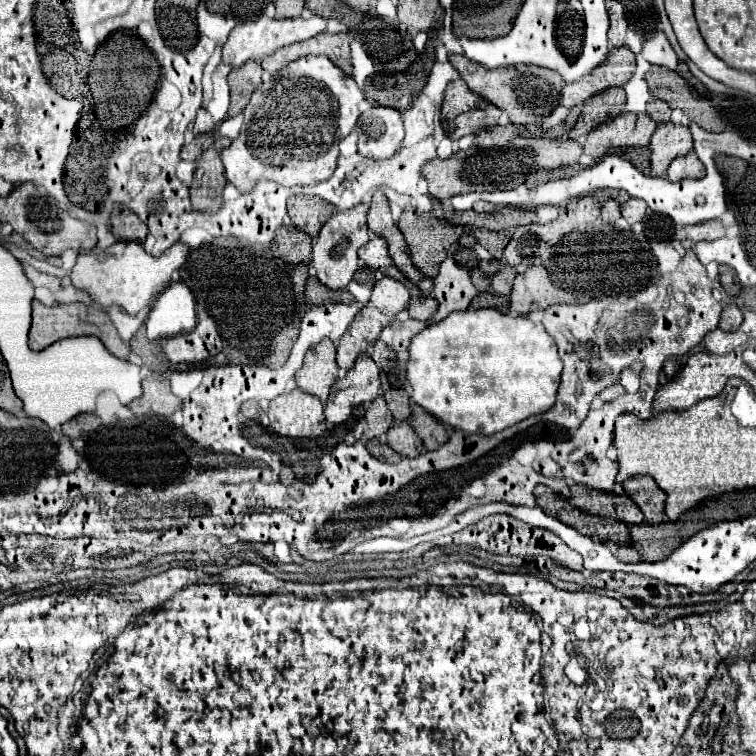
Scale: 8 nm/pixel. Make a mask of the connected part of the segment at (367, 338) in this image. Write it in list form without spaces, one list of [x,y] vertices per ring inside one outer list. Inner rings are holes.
[[[382,277],[376,285],[374,285],[374,291],[372,291],[372,299],[368,301],[368,305],[356,315],[356,319],[352,321],[350,329],[344,333],[344,337],[340,339],[340,347],[338,347],[338,367],[340,369],[352,369],[354,361],[358,355],[362,355],[366,351],[366,347],[370,343],[374,343],[380,335],[380,331],[396,317],[396,313],[400,313],[402,309],[408,307],[410,303],[410,291],[396,279],[392,277]]]

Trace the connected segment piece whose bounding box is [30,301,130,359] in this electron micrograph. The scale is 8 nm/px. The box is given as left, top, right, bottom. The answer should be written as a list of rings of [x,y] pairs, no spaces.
[[[34,301],[32,303],[32,329],[30,329],[30,349],[32,351],[42,351],[46,349],[48,345],[52,345],[54,341],[60,341],[60,339],[66,339],[66,337],[80,337],[80,335],[94,335],[98,337],[104,347],[118,359],[128,359],[130,355],[130,349],[124,345],[124,341],[120,339],[116,327],[112,325],[110,317],[96,309],[96,307],[90,307],[90,305],[84,305],[84,303],[70,303],[70,305],[58,305],[58,307],[44,307],[42,303]]]

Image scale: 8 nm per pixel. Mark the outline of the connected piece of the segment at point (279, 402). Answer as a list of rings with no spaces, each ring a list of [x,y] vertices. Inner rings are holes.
[[[294,389],[274,399],[268,409],[270,427],[282,437],[316,439],[326,431],[326,417],[320,399]]]

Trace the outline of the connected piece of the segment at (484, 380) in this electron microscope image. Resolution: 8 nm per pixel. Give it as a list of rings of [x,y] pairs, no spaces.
[[[468,309],[448,315],[448,319],[426,327],[410,343],[408,381],[412,399],[434,415],[444,425],[464,433],[494,435],[532,415],[546,413],[556,403],[556,393],[562,375],[562,359],[554,339],[542,323],[532,323],[526,317],[510,317],[496,309]]]

